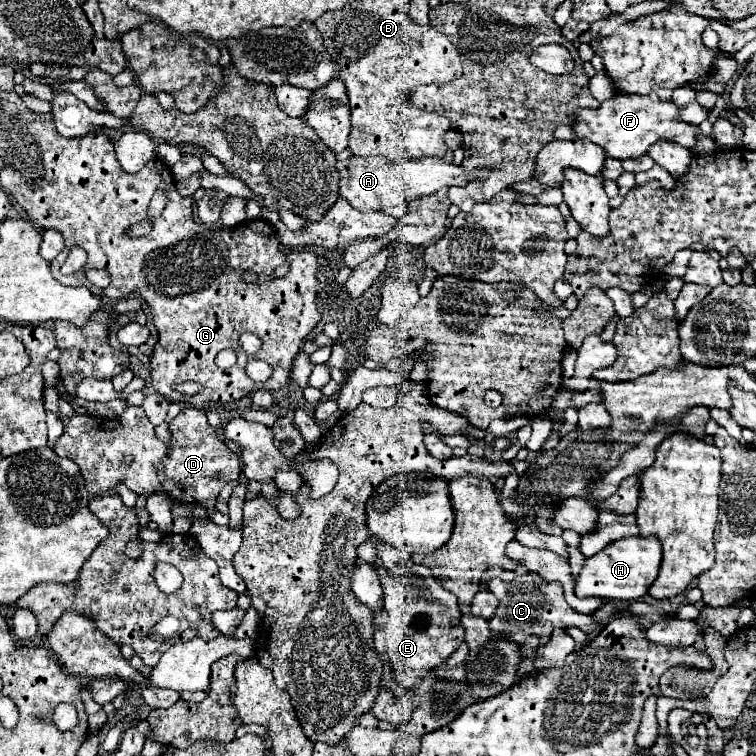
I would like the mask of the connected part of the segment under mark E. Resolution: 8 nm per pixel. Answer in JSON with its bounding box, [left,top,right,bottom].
[380,569,464,689]

